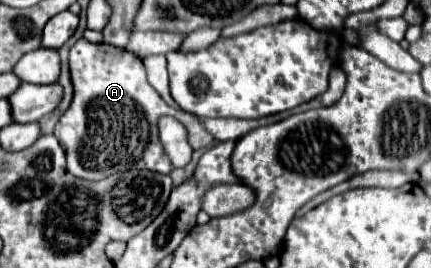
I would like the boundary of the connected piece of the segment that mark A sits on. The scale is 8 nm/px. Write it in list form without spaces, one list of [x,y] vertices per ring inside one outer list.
[[[79,38],[69,50],[69,72],[73,100],[55,126],[55,138],[61,142],[67,154],[67,170],[77,178],[101,180],[133,168],[169,174],[173,166],[165,156],[157,132],[157,120],[163,114],[175,116],[185,124],[188,142],[193,150],[207,148],[215,142],[199,116],[167,106],[161,96],[153,92],[153,86],[147,82],[141,58],[133,56],[125,48],[115,48],[111,44],[91,44],[85,38]]]

